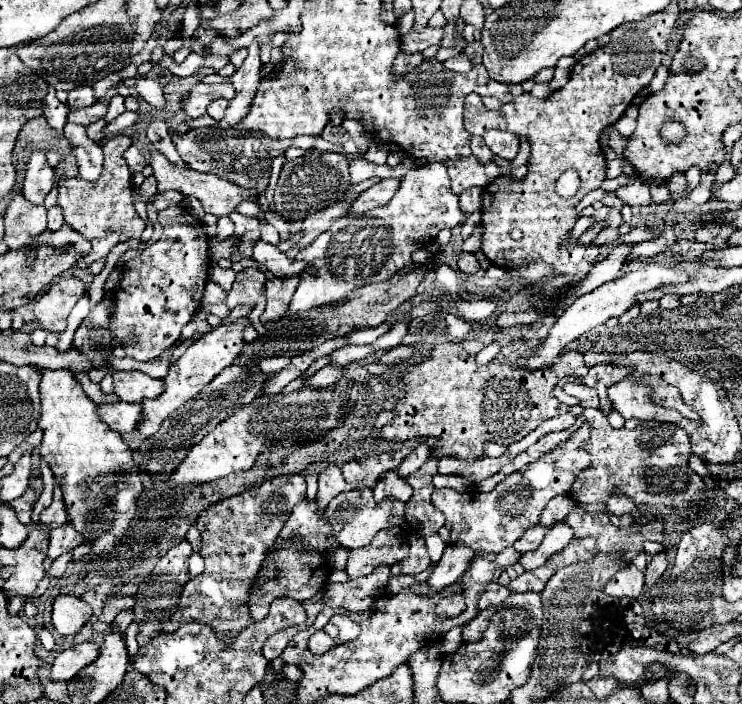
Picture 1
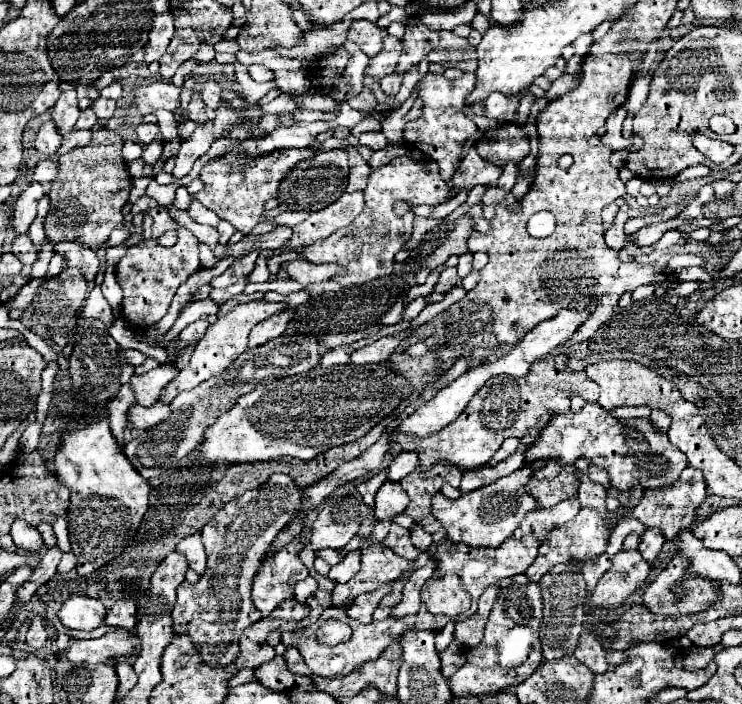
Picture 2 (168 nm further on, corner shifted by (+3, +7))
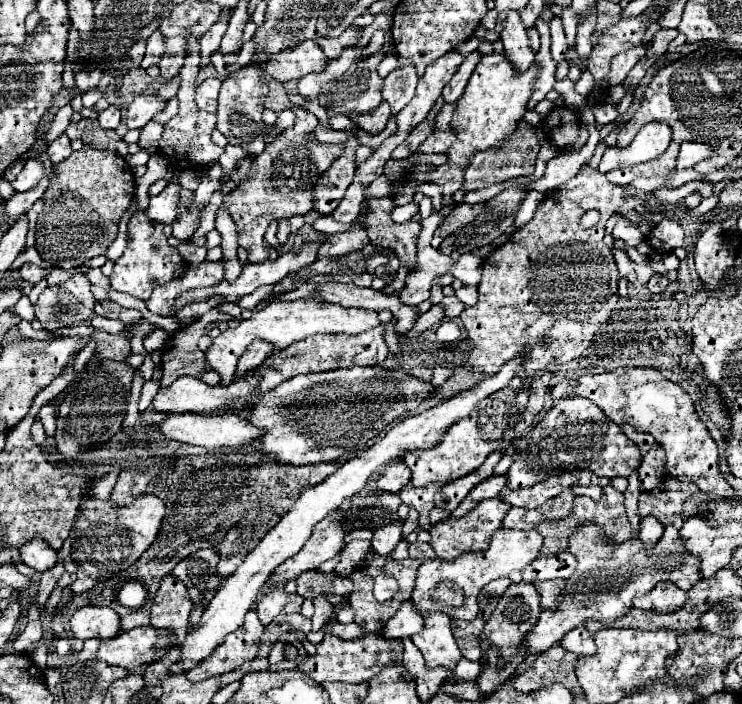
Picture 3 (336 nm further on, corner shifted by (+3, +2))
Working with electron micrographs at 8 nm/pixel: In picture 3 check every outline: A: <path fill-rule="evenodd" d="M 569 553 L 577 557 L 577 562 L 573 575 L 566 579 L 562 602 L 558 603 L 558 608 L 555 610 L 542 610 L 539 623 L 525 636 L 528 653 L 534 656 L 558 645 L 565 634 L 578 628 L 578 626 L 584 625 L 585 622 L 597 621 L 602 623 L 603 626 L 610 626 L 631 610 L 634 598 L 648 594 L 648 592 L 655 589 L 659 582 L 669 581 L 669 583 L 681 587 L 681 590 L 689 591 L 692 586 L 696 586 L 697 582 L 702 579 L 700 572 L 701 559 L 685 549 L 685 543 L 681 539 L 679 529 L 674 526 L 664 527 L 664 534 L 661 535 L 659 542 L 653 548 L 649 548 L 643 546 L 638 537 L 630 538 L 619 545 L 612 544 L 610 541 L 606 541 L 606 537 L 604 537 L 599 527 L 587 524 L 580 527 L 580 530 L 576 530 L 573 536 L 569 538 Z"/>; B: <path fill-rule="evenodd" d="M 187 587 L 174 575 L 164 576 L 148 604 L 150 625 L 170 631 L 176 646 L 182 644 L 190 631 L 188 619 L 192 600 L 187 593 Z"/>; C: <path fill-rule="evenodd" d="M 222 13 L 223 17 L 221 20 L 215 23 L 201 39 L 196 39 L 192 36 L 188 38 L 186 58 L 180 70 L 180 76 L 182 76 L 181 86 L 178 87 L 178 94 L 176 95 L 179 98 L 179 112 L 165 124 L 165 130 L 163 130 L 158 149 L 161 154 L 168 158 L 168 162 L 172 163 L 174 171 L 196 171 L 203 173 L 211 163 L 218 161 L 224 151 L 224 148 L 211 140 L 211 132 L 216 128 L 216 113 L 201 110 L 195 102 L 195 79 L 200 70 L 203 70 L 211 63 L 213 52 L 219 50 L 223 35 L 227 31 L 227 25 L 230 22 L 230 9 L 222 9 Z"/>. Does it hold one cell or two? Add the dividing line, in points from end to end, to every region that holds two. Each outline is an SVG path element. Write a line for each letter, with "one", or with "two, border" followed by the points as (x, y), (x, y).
A: one
B: one
C: two, border (198, 39), (199, 54), (200, 69)

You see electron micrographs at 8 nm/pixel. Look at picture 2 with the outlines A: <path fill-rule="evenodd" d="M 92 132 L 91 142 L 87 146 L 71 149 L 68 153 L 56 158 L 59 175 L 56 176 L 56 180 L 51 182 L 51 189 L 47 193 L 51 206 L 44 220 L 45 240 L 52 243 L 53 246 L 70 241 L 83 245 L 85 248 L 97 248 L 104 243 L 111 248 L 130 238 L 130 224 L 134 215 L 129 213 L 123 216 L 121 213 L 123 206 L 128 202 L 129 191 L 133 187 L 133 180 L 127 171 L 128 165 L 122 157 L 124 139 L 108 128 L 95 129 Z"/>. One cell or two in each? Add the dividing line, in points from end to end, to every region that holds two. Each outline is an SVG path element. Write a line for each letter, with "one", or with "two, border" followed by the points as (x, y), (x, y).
A: two, border (124, 216), (123, 226), (115, 228), (108, 235), (106, 242)

